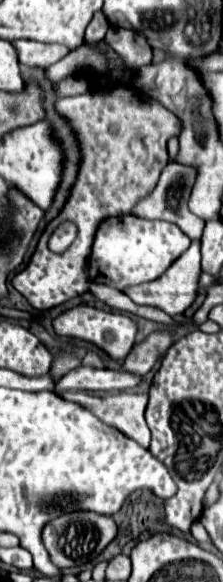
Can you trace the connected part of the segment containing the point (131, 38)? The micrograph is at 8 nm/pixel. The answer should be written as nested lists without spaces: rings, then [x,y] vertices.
[[[112,29],[106,33],[104,41],[130,67],[142,67],[152,61],[152,47],[148,45],[148,41],[130,29]]]

